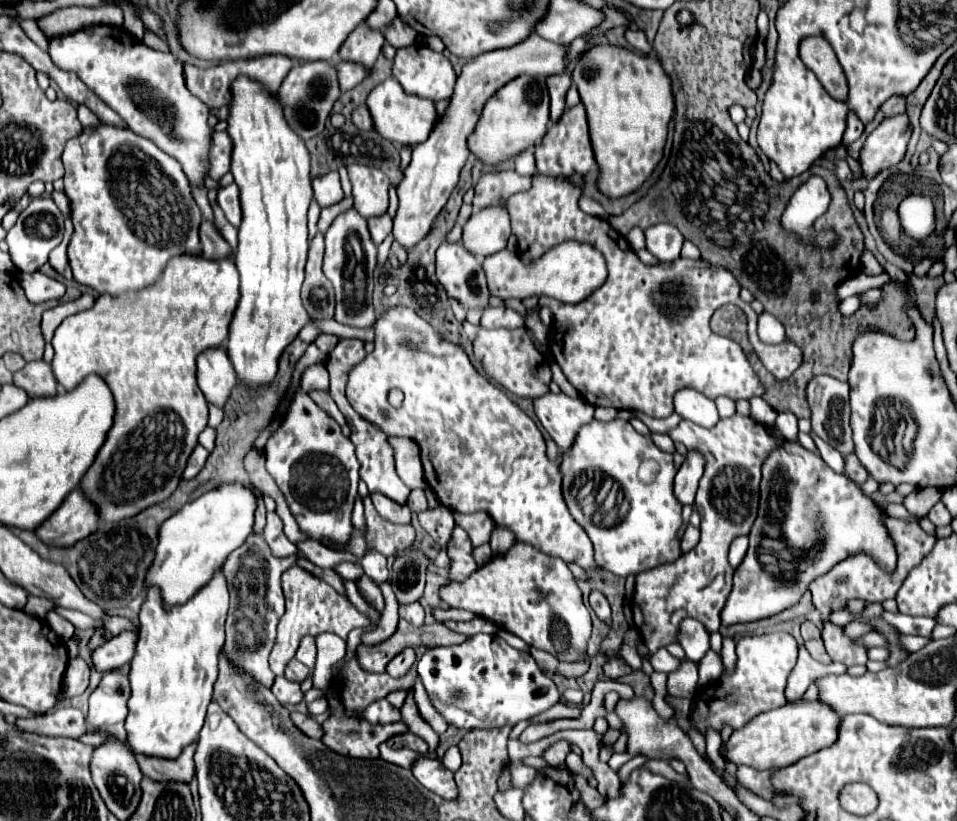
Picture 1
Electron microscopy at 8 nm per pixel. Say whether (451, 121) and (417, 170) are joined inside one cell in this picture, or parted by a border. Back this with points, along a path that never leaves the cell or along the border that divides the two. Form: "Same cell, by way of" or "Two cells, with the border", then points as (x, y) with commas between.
Same cell, by way of (429, 144)

